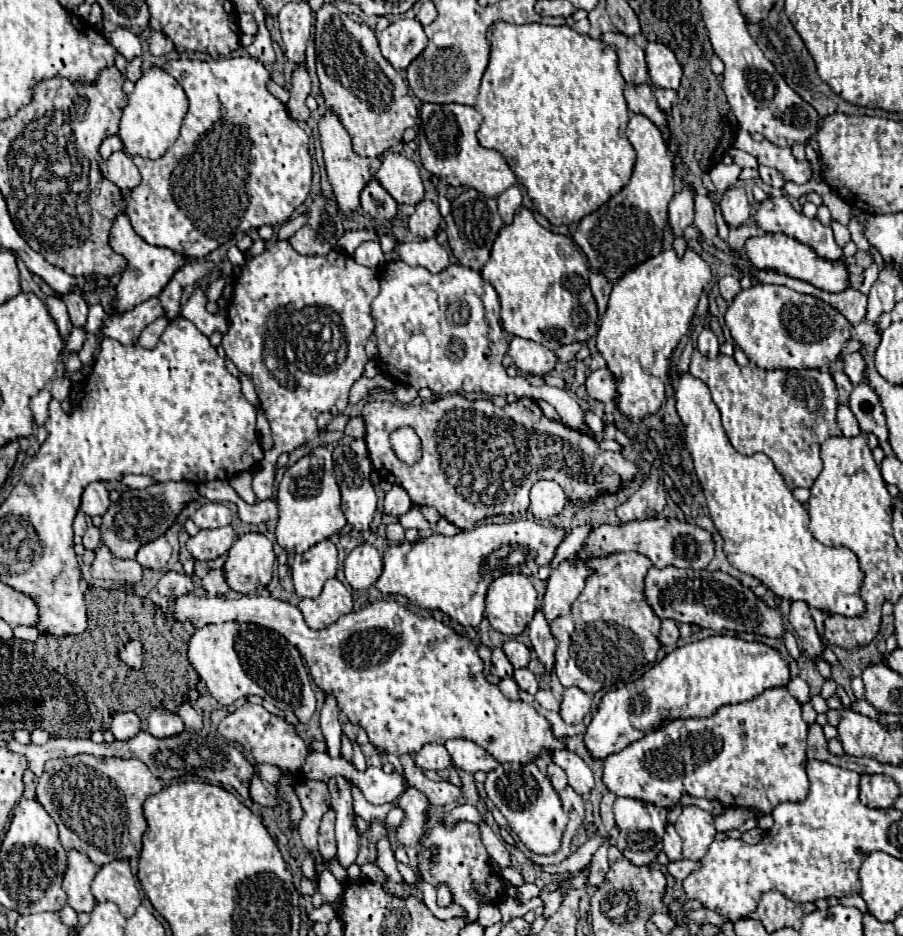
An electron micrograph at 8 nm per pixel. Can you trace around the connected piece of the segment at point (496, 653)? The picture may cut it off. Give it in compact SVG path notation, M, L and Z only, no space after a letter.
M493 648L493 660L491 660L491 674L499 678L511 678L513 676L513 666L507 660L503 648Z

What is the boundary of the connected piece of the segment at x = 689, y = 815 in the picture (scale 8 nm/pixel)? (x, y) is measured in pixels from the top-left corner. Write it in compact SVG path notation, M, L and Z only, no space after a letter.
M697 806L683 808L675 822L675 830L683 840L683 856L687 860L701 860L715 838L713 816Z

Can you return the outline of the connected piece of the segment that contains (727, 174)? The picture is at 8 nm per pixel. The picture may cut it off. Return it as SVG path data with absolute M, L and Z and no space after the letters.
M717 164L717 166L709 172L709 176L711 176L717 192L723 192L723 190L727 190L731 184L737 182L735 178L739 176L739 172L741 172L741 168L739 168L737 164L731 164L731 166Z

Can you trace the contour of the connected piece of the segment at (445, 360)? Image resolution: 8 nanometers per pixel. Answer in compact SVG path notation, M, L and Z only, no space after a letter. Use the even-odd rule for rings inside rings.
M401 260L389 262L385 270L381 272L381 292L371 304L371 316L375 322L375 338L379 348L379 366L383 374L395 378L401 384L413 386L413 388L429 388L433 394L461 394L461 392L481 392L489 396L507 396L515 394L517 398L531 398L531 400L545 400L561 414L563 422L571 428L579 428L583 432L589 432L589 428L583 422L583 410L581 406L567 394L563 388L553 386L541 386L533 388L525 378L511 378L507 376L501 358L505 356L509 348L507 334L501 326L499 316L499 300L493 296L493 292L485 292L483 286L489 286L481 278L479 272L473 272L465 266L451 264L439 274L431 274L425 268L413 268ZM485 304L489 306L489 322L485 316Z

